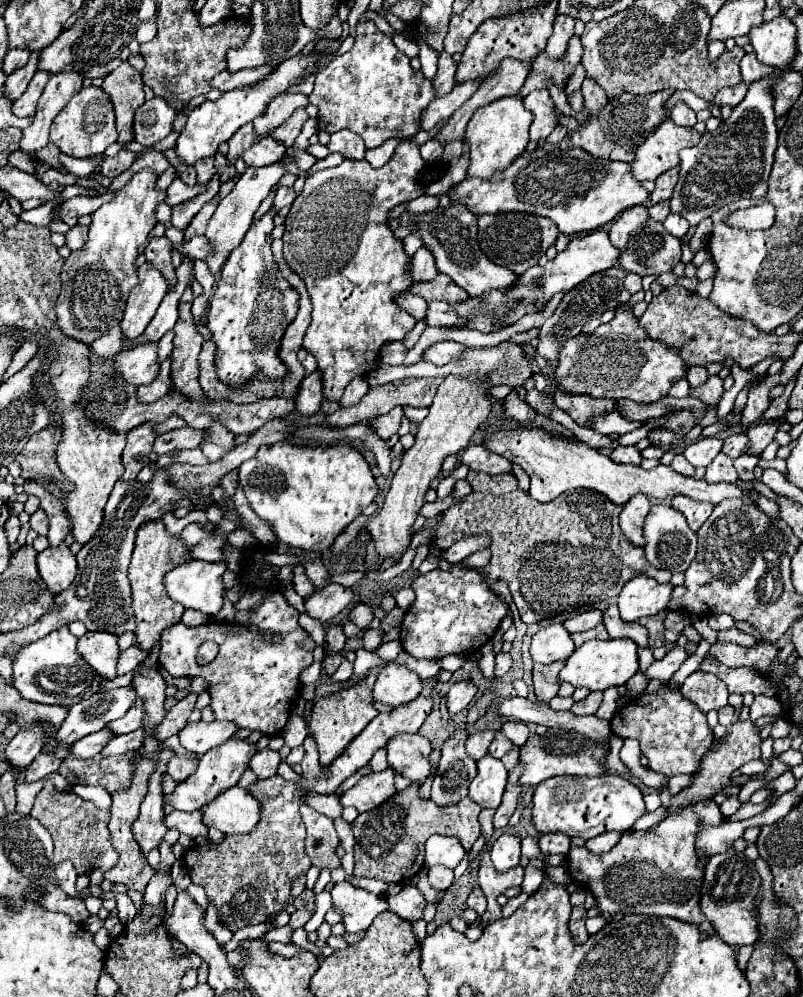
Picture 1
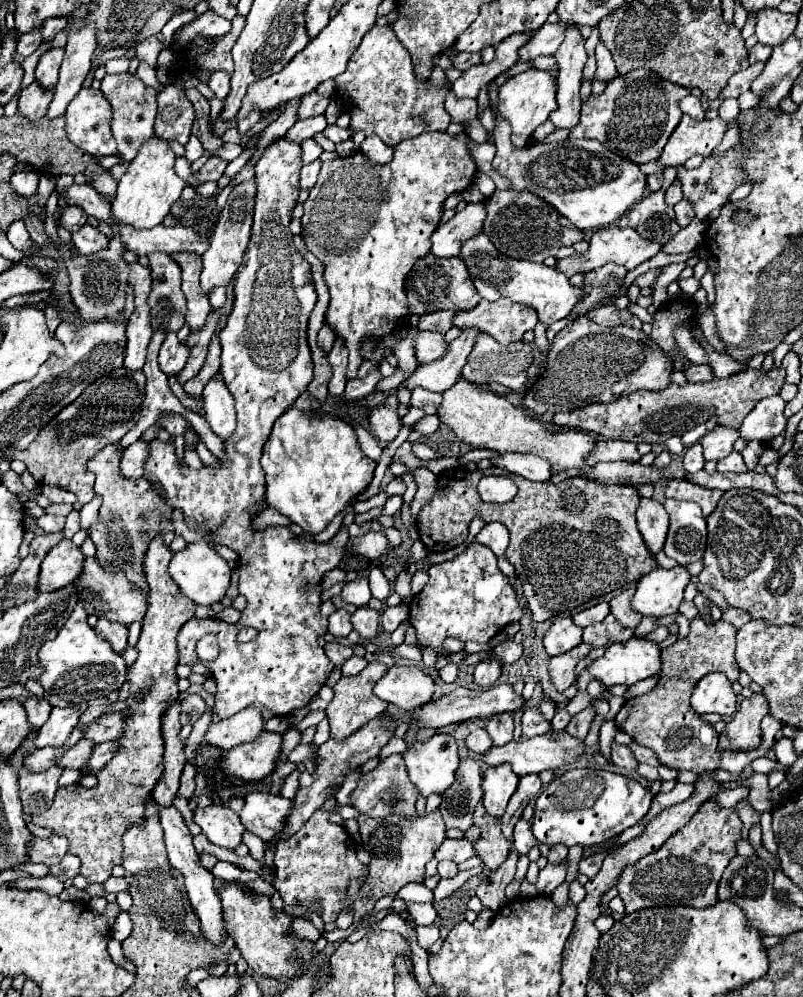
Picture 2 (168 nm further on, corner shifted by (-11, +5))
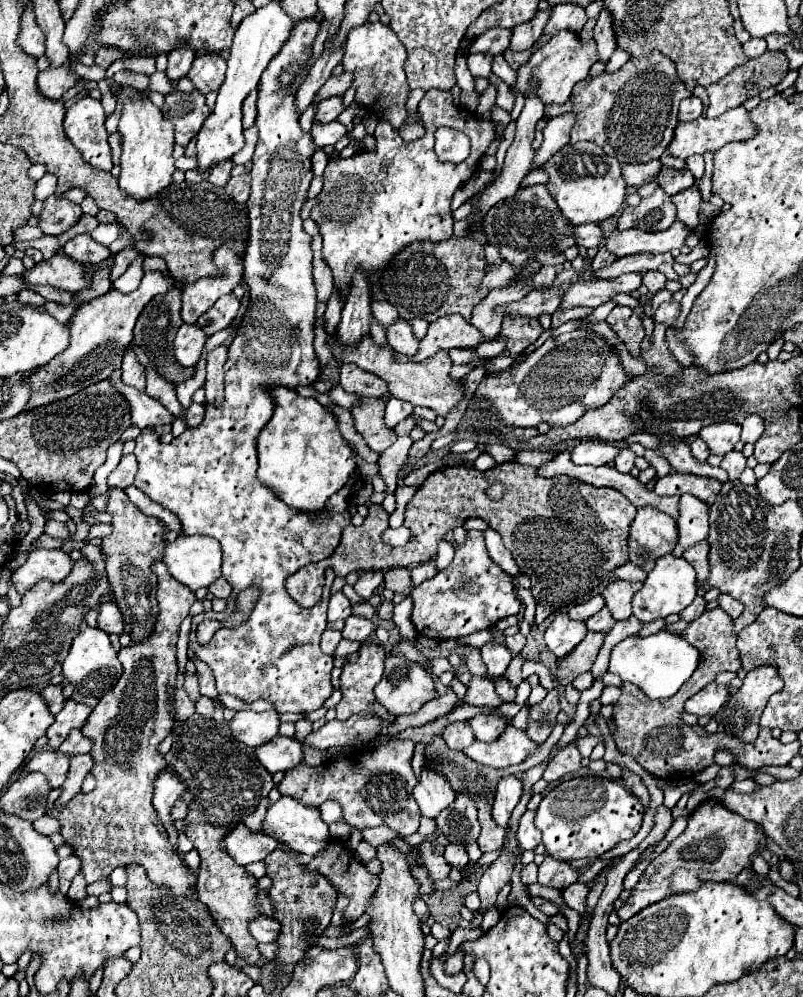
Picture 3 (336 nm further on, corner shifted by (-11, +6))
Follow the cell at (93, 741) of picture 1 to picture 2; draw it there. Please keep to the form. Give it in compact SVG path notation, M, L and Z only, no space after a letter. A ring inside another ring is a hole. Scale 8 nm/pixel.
M82 738L58 760L58 766L80 770L84 766L84 762L88 762L88 758L92 756L92 750L94 750L94 742L84 742L84 738Z

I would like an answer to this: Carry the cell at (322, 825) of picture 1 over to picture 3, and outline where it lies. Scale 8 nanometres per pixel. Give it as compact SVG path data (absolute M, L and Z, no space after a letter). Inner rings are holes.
M328 845L308 863L308 869L322 873L340 893L350 897L350 905L344 909L346 919L356 921L366 911L368 901L372 901L372 893L376 893L378 877L370 875L346 845Z

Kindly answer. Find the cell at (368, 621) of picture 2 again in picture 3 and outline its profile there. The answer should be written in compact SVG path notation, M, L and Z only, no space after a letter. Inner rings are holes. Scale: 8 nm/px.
M350 615L346 619L346 625L342 629L342 637L344 639L350 639L350 641L366 641L370 635L374 633L374 623L364 619L364 617L358 617L358 615Z

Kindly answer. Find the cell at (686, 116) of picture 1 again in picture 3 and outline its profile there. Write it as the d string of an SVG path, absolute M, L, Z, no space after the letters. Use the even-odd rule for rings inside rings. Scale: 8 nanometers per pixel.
M688 97L680 103L678 111L678 121L692 121L702 115L702 101L700 97Z

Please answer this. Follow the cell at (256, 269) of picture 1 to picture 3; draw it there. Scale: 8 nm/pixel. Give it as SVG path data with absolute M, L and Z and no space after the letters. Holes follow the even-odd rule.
M314 17L298 21L298 23L292 27L292 33L290 33L288 41L284 43L284 47L280 49L280 53L272 59L272 65L268 65L268 69L264 71L264 77L260 79L260 85L258 85L258 117L256 117L258 145L256 145L256 153L254 153L254 159L252 159L252 165L254 165L254 167L252 167L252 171L250 171L250 177L252 177L252 193L250 193L250 199L248 199L250 239L248 239L246 255L244 255L243 258L242 275L244 283L246 283L248 289L250 289L250 303L248 303L248 309L246 309L246 313L244 313L244 319L242 319L242 323L240 323L240 327L238 327L238 331L236 331L236 337L234 337L234 341L232 341L232 345L230 345L228 361L224 363L224 375L226 375L226 377L224 377L224 379L226 379L224 403L218 405L218 407L206 403L206 405L204 405L204 407L206 407L204 421L202 421L198 427L188 427L188 429L186 429L178 439L174 439L170 445L160 443L160 441L158 441L158 435L156 435L154 431L146 431L146 433L142 431L142 433L136 437L136 449L134 449L134 455L136 455L136 459L138 459L138 473L136 473L136 477L134 477L134 485L136 485L146 497L150 497L150 501L160 503L162 507L166 507L168 511L172 511L172 513L180 519L182 531L184 531L186 535L210 535L210 537L218 539L220 545L222 545L222 551L224 551L222 575L224 575L226 581L232 585L232 593L230 593L230 597L228 597L226 603L230 603L232 607L230 607L230 609L226 607L226 611L222 611L222 613L206 611L206 613L200 613L200 615L192 617L192 633L190 633L190 647L192 647L192 651L196 653L196 657L198 657L200 661L204 661L204 663L212 669L212 673L214 673L214 677L216 677L218 695L230 693L230 695L242 699L244 703L252 703L252 701L264 699L264 701L270 701L270 703L276 707L278 713L298 713L298 715L308 715L308 713L316 711L318 707L324 705L324 701L326 701L326 699L332 695L332 691L334 691L334 687L332 687L332 683L330 683L330 671L332 671L332 667L334 667L334 657L332 657L332 655L324 655L324 653L320 651L320 635L324 633L326 623L328 623L328 621L326 621L326 607L328 607L328 599L330 599L330 587L332 587L332 581L334 581L336 575L334 575L332 569L326 571L326 585L324 585L322 599L320 599L320 603L318 603L316 607L312 607L312 609L300 607L300 605L286 593L284 581L286 581L288 575L296 573L296 571L302 569L304 565L310 565L310 563L314 563L314 561L322 561L322 559L326 559L326 557L330 557L330 555L334 553L334 549L336 549L338 543L340 543L342 529L344 529L346 525L350 525L350 513L348 513L350 495L354 495L354 493L358 491L358 487L360 487L360 469L356 469L352 481L348 481L348 485L344 485L344 489L340 489L340 493L336 493L336 497L332 497L332 501L328 501L328 505L324 507L324 511L328 513L328 521L318 521L318 515L320 515L320 513L296 513L296 509L290 509L288 505L284 505L284 501L280 501L280 499L272 493L272 489L264 487L264 485L258 481L258 477L256 477L256 469L258 469L256 435L260 433L260 429L262 429L262 427L268 423L268 419L272 417L270 387L272 387L272 385L282 385L282 387L294 389L296 385L312 385L312 383L316 383L316 379L318 379L318 375L320 375L320 361L316 359L314 347L312 347L312 339L314 339L314 307L316 307L316 289L314 289L314 283L312 283L312 249L310 249L312 237L302 229L302 219L300 219L300 209L302 209L302 205L304 205L306 199L308 199L310 181L314 179L310 159L312 159L312 155L314 155L314 151L316 151L316 145L314 145L314 141L312 141L312 135L306 133L306 131L302 131L302 127L300 127L300 123L298 123L300 111L296 109L296 89L292 87L294 81L292 81L290 85L282 85L282 83L280 83L280 75L282 75L284 71L292 73L294 79L296 79L296 77L310 65L310 55L308 55L308 51L312 49L318 31L320 31L320 23L316 23ZM252 585L264 587L264 591L262 591L262 595L260 595L260 599L258 599L258 603L256 603L256 607L252 609L250 619L248 619L242 627L238 627L238 629L218 629L218 631L214 633L214 637L212 637L206 645L198 647L198 639L196 639L196 627L198 627L198 623L202 623L204 619L224 619L226 615L230 615L230 613L234 611L234 603L236 603L238 593L240 593L242 589L246 589L246 587L252 587Z

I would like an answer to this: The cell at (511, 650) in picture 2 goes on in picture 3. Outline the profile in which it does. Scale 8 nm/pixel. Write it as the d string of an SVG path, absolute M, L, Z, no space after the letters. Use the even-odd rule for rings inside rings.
M516 633L516 635L512 635L512 637L506 637L506 647L508 647L514 655L518 655L518 653L524 649L524 643L526 643L526 639L524 639L522 633Z

